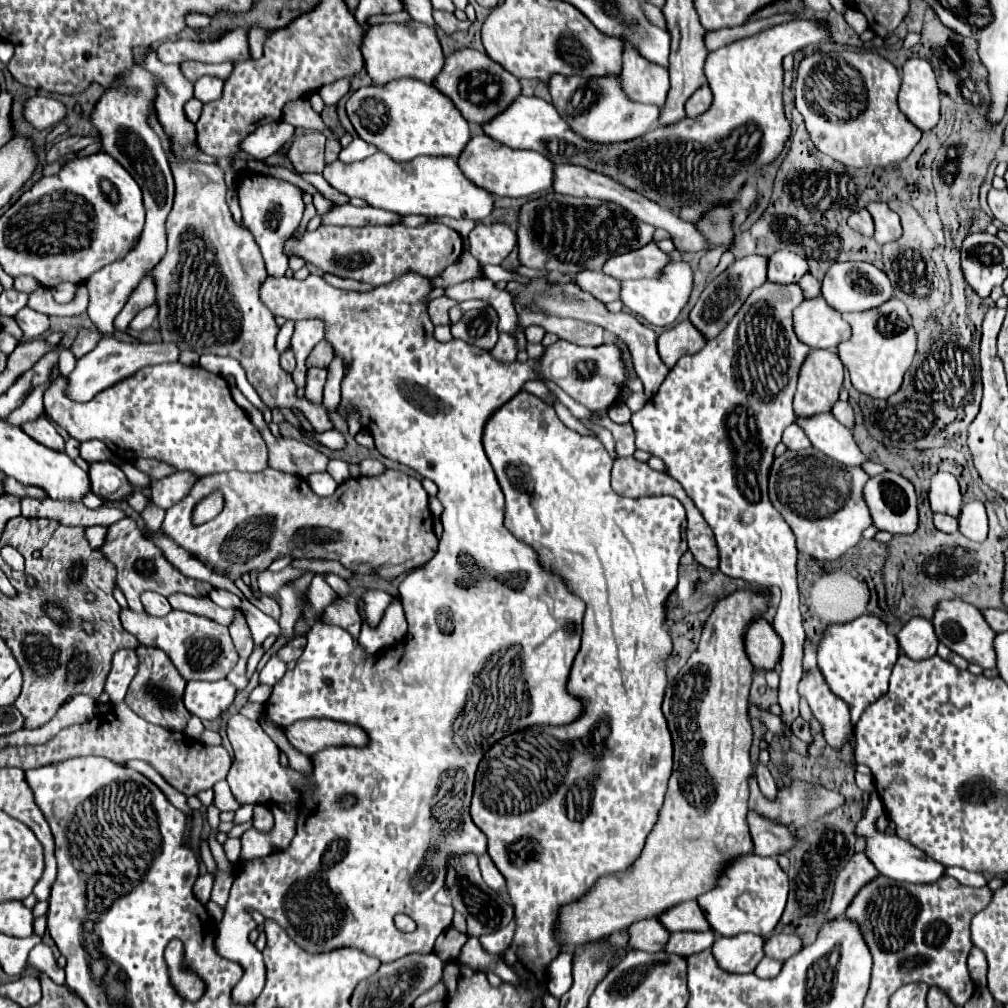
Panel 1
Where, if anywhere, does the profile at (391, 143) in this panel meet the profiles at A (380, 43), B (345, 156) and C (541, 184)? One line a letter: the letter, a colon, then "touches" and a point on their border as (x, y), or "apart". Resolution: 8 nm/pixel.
A: touches (404, 77)
B: touches (368, 143)
C: touches (464, 147)

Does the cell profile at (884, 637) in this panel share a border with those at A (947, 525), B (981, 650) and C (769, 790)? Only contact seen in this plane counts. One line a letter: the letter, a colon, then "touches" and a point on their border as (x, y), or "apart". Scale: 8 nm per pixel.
A: apart
B: apart
C: apart

